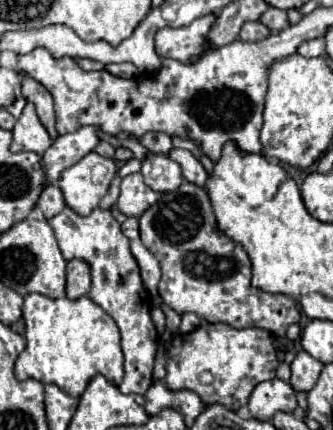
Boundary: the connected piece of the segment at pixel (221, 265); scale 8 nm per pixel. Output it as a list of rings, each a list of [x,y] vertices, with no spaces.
[[[184,182],[176,192],[166,192],[160,196],[160,200],[150,206],[142,216],[140,216],[140,238],[142,244],[156,256],[162,268],[162,278],[160,278],[160,296],[164,304],[168,304],[172,310],[178,314],[194,312],[198,318],[208,320],[208,322],[224,322],[232,328],[250,328],[258,326],[274,336],[282,338],[288,330],[290,324],[300,320],[300,310],[296,302],[286,296],[286,294],[270,294],[258,288],[250,286],[250,258],[244,252],[244,248],[224,236],[216,220],[210,212],[210,196],[204,188]]]

